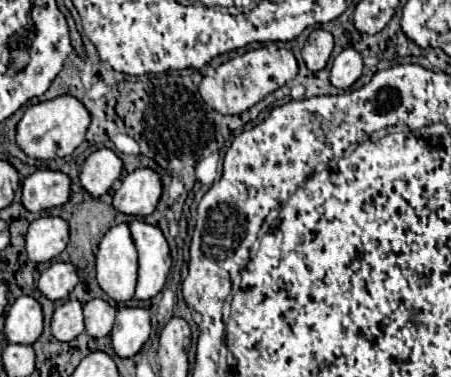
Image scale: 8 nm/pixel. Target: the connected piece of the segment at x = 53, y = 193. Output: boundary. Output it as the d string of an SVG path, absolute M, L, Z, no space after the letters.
M39 169L23 181L23 207L37 213L65 205L71 195L71 179L63 171Z

